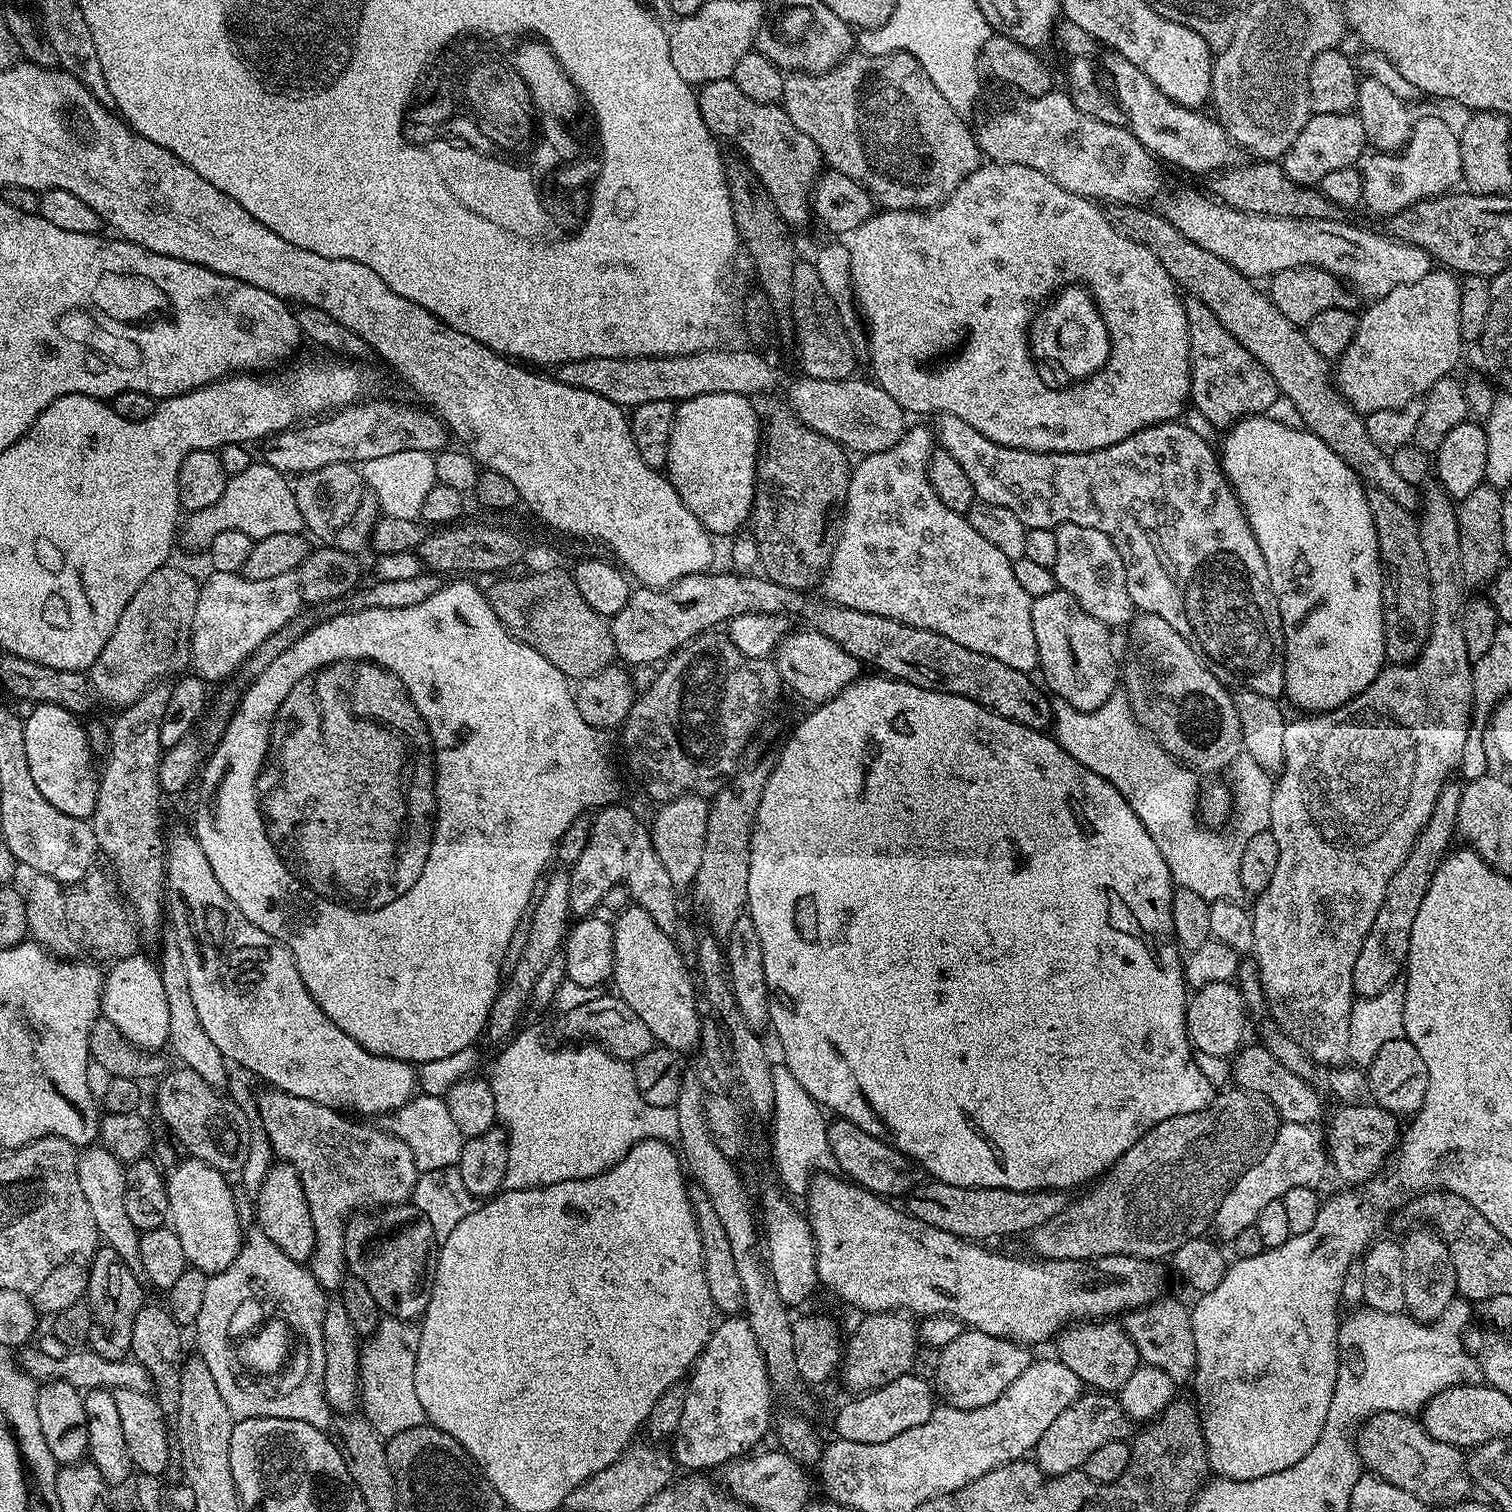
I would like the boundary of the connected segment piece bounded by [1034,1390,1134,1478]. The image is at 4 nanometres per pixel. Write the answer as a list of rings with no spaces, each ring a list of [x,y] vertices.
[[[1095,1390],[1081,1394],[1078,1399],[1046,1429],[1046,1434],[1038,1438],[1034,1449],[1034,1462],[1042,1469],[1044,1475],[1051,1478],[1067,1472],[1083,1469],[1084,1463],[1106,1442],[1111,1440],[1127,1441],[1133,1435],[1134,1424],[1125,1416],[1120,1408],[1120,1401],[1115,1395],[1105,1394]]]

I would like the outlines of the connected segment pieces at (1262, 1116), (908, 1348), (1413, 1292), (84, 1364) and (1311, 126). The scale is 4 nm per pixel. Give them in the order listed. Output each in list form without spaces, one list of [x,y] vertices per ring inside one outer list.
[[[1233,1087],[1232,1092],[1228,1091],[1221,1091],[1212,1101],[1212,1107],[1198,1110],[1194,1114],[1182,1114],[1178,1118],[1170,1118],[1166,1122],[1158,1122],[1158,1126],[1154,1126],[1146,1135],[1138,1138],[1138,1142],[1134,1142],[1134,1146],[1130,1146],[1130,1150],[1126,1150],[1126,1154],[1122,1154],[1118,1163],[1104,1173],[1102,1179],[1095,1185],[1097,1188],[1093,1192],[1086,1193],[1081,1200],[1076,1200],[1073,1204],[1072,1201],[1067,1203],[1057,1216],[1050,1218],[1050,1222],[1042,1222],[1042,1226],[1038,1226],[1030,1233],[1032,1248],[1037,1252],[1035,1255],[1042,1260],[1082,1260],[1087,1262],[1096,1260],[1100,1256],[1138,1256],[1145,1260],[1155,1261],[1160,1258],[1156,1256],[1171,1257],[1172,1253],[1178,1250],[1178,1246],[1191,1240],[1201,1239],[1211,1229],[1212,1219],[1216,1216],[1218,1206],[1222,1206],[1222,1198],[1226,1198],[1226,1194],[1236,1185],[1236,1181],[1242,1178],[1242,1174],[1246,1174],[1246,1170],[1255,1166],[1264,1157],[1266,1150],[1270,1150],[1276,1132],[1282,1123],[1280,1115],[1276,1113],[1276,1107],[1266,1098],[1256,1096],[1252,1092],[1245,1092],[1244,1089],[1238,1087]]]
[[[903,1311],[894,1312],[870,1312],[859,1317],[856,1329],[852,1337],[847,1337],[846,1347],[842,1352],[842,1373],[844,1372],[844,1384],[849,1388],[849,1393],[863,1394],[873,1392],[898,1378],[909,1375],[912,1371],[912,1363],[915,1362],[918,1347],[918,1328],[911,1315]]]
[[[1419,1227],[1402,1240],[1402,1279],[1406,1289],[1404,1302],[1407,1315],[1413,1320],[1419,1320],[1421,1324],[1431,1324],[1446,1310],[1446,1306],[1450,1306],[1452,1300],[1457,1299],[1456,1275],[1454,1262],[1450,1262],[1450,1250],[1446,1250],[1446,1242],[1442,1242],[1442,1238],[1431,1227]]]
[[[24,1346],[19,1349],[18,1363],[20,1369],[37,1382],[61,1380],[79,1390],[107,1388],[134,1390],[137,1394],[149,1394],[153,1391],[152,1379],[146,1374],[146,1368],[131,1358],[111,1360],[102,1358],[102,1354],[94,1354],[91,1350],[70,1350],[66,1358],[50,1358],[50,1354],[42,1354],[38,1346]]]
[[[1343,112],[1312,114],[1309,115],[1306,126],[1302,126],[1298,138],[1294,138],[1282,157],[1284,172],[1296,184],[1316,186],[1322,178],[1326,178],[1326,174],[1344,168],[1346,162],[1356,162],[1356,159],[1359,161],[1363,148],[1366,148],[1366,141],[1360,128],[1359,116]]]

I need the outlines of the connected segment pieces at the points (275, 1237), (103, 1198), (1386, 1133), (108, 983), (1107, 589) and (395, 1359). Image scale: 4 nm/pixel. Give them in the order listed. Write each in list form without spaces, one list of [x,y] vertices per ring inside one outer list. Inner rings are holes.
[[[278,1162],[269,1168],[262,1186],[255,1195],[254,1207],[257,1227],[262,1229],[263,1233],[284,1254],[303,1264],[311,1259],[313,1250],[316,1248],[313,1223],[310,1219],[309,1204],[306,1202],[301,1180],[292,1167]]]
[[[89,1146],[76,1157],[78,1182],[82,1185],[82,1194],[90,1206],[90,1215],[94,1217],[94,1226],[101,1241],[130,1266],[134,1273],[142,1273],[142,1258],[138,1254],[140,1231],[126,1215],[126,1168],[122,1161],[103,1146]]]
[[[1375,1102],[1345,1104],[1337,1107],[1326,1132],[1326,1151],[1331,1167],[1348,1186],[1363,1186],[1388,1163],[1398,1147],[1402,1124],[1392,1113]]]
[[[137,954],[115,961],[109,968],[112,969],[107,969],[104,989],[100,995],[100,1010],[103,1019],[114,1022],[114,1026],[122,1030],[122,1034],[131,1044],[136,1044],[145,1050],[163,1049],[168,1044],[170,1034],[170,1009],[166,1006],[166,989],[162,986],[159,967],[153,961],[151,964],[144,954]]]
[[[1059,524],[1054,531],[1058,542],[1058,559],[1054,561],[1052,572],[1057,585],[1071,594],[1078,606],[1090,614],[1090,618],[1098,618],[1098,622],[1105,624],[1109,630],[1131,625],[1134,605],[1126,590],[1126,570],[1114,542],[1110,542],[1110,538],[1098,530],[1077,524]]]
[[[391,1318],[381,1319],[380,1325],[376,1328],[376,1331],[371,1336],[367,1337],[363,1341],[360,1351],[359,1362],[359,1403],[364,1403],[364,1409],[362,1409],[362,1415],[364,1419],[370,1422],[372,1429],[378,1433],[382,1438],[394,1436],[396,1434],[402,1434],[402,1430],[414,1430],[414,1426],[425,1423],[424,1411],[422,1410],[422,1402],[418,1402],[418,1390],[414,1390],[414,1362],[418,1358],[418,1338],[420,1337],[419,1331],[409,1321],[406,1320],[393,1320]]]

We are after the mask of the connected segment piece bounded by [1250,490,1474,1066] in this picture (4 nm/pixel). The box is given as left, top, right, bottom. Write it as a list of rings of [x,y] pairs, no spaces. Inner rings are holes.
[[[1443,490],[1425,491],[1422,503],[1418,509],[1418,523],[1422,538],[1422,554],[1426,554],[1426,570],[1430,570],[1430,602],[1432,603],[1432,629],[1424,648],[1420,651],[1420,659],[1410,664],[1393,664],[1381,668],[1374,682],[1362,694],[1358,694],[1342,707],[1329,712],[1301,715],[1301,720],[1288,720],[1286,735],[1282,742],[1284,750],[1284,766],[1278,773],[1273,790],[1273,801],[1270,807],[1270,831],[1278,841],[1278,867],[1274,870],[1274,879],[1264,892],[1255,897],[1256,909],[1251,909],[1254,942],[1252,952],[1254,962],[1260,970],[1260,985],[1264,991],[1267,1011],[1272,1011],[1271,1019],[1275,1021],[1298,1046],[1302,1046],[1309,1058],[1320,1066],[1340,1066],[1348,1060],[1350,1046],[1350,1014],[1354,1003],[1352,983],[1354,982],[1354,962],[1358,962],[1358,954],[1362,950],[1362,942],[1366,942],[1366,934],[1370,934],[1370,926],[1374,926],[1374,918],[1378,918],[1378,910],[1386,898],[1386,886],[1390,878],[1406,862],[1422,826],[1430,818],[1434,806],[1438,802],[1438,794],[1442,794],[1445,784],[1449,783],[1452,771],[1459,769],[1464,762],[1466,738],[1472,731],[1474,723],[1474,705],[1472,702],[1472,665],[1466,650],[1466,634],[1462,630],[1462,618],[1466,603],[1466,585],[1462,566],[1460,565],[1460,547],[1458,546],[1457,505],[1451,496]]]

